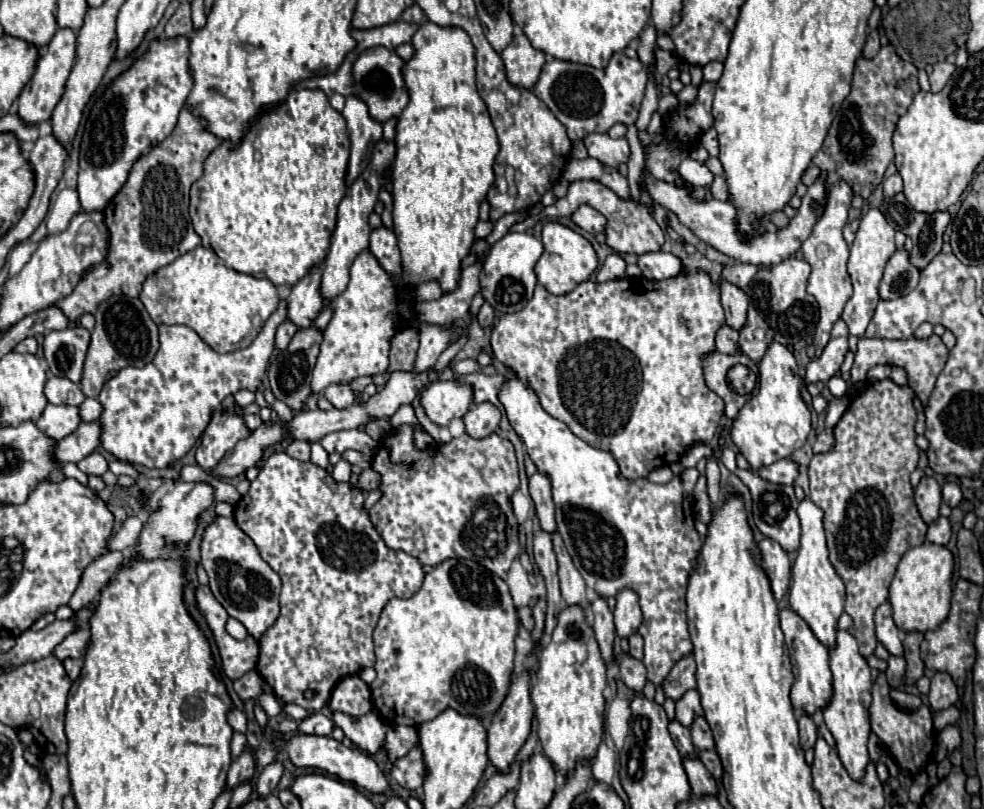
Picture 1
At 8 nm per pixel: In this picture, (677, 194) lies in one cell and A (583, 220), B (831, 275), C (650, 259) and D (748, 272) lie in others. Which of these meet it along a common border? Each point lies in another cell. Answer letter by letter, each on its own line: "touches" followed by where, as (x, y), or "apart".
A: apart
B: touches (818, 219)
C: apart
D: touches (752, 263)

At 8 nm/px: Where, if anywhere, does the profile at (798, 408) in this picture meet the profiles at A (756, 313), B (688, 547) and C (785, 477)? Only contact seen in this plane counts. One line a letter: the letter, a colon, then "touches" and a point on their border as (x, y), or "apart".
A: touches (768, 347)
B: apart
C: touches (773, 462)

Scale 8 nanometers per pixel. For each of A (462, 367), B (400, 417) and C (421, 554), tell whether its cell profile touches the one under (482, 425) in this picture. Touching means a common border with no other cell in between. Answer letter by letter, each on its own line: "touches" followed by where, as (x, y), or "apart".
A: apart
B: apart
C: touches (482, 437)

